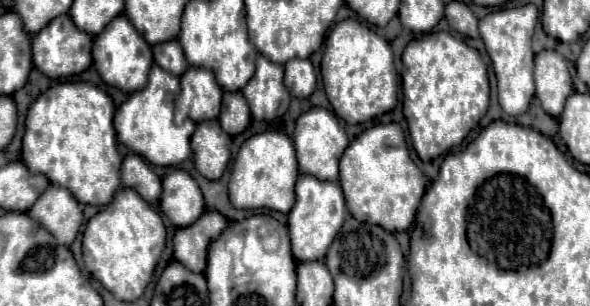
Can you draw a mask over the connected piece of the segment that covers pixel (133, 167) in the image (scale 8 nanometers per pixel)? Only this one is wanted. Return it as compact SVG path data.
M134 153L124 157L122 185L136 189L138 195L148 203L158 201L160 193L162 193L160 177L150 169L150 165L140 155L134 155Z

